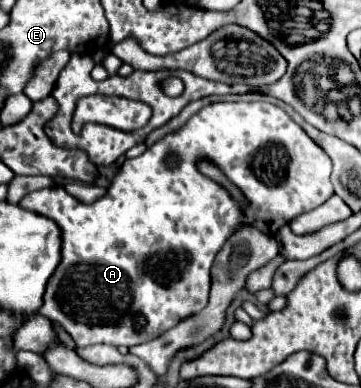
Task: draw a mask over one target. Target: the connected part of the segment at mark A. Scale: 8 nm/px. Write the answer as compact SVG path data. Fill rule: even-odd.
M242 101L212 103L190 117L180 131L166 135L146 149L144 155L126 159L112 179L108 193L98 201L82 203L60 185L38 189L20 201L20 207L56 221L62 231L62 259L48 281L40 313L64 327L78 347L98 343L132 347L146 343L206 307L212 259L238 225L246 223L268 235L276 235L280 227L300 213L322 205L334 193L330 171L332 163L326 151L322 151L280 107ZM198 157L208 157L216 163L226 177L242 189L250 205L240 207L216 181L204 177L196 169ZM168 159L176 159L178 163L170 165Z

